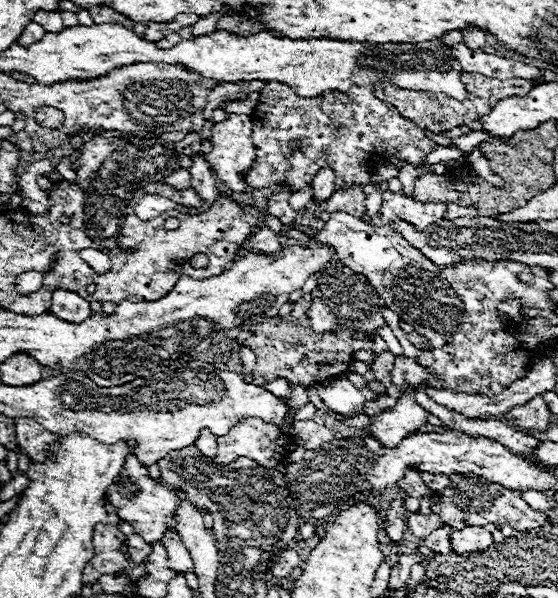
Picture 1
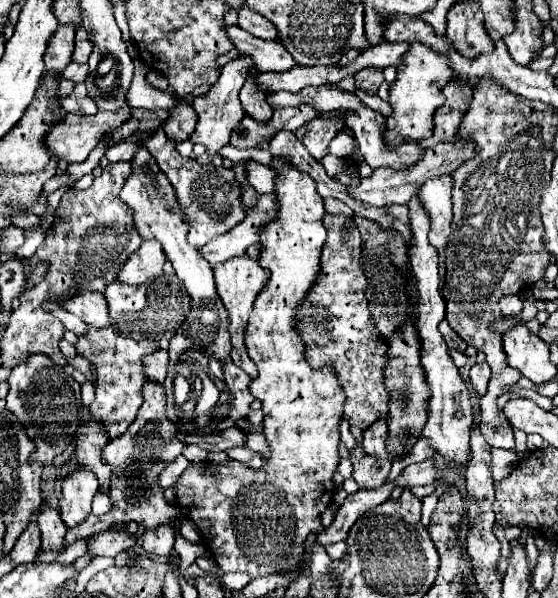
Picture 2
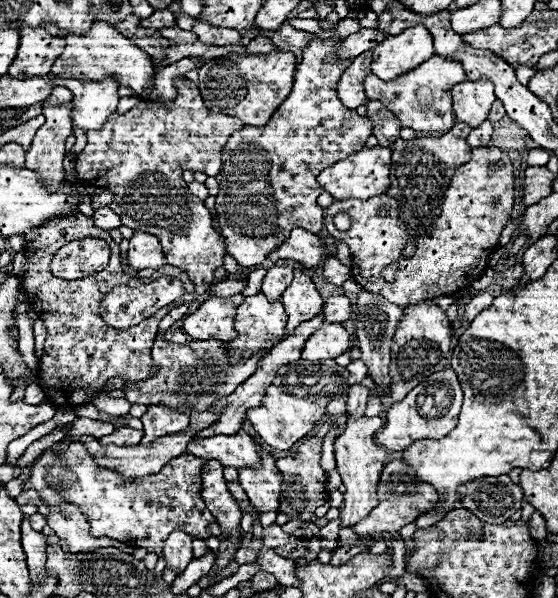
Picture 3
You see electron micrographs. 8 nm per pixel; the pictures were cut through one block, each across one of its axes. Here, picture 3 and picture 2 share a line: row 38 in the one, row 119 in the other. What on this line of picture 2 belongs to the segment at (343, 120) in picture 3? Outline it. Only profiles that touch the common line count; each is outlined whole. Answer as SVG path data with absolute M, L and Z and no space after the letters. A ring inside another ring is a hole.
M314 118L308 124L296 130L298 140L306 146L306 150L316 158L322 160L328 154L330 140L342 130L346 124L340 118Z

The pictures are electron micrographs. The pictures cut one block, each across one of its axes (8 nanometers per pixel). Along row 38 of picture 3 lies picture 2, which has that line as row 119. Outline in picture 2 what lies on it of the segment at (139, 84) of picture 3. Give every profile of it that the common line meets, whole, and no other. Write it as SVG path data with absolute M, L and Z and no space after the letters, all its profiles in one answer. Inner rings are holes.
M98 110L92 115L69 113L65 122L56 124L56 128L52 128L52 132L48 134L48 150L58 160L66 160L68 164L84 162L96 148L100 138L104 138L108 132L116 130L130 118L132 114L128 110Z

